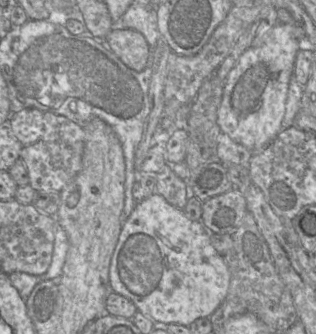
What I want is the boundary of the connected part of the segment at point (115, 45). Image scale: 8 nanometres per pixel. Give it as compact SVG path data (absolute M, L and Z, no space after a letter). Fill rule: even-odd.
M113 28L104 43L129 68L137 72L145 69L149 57L149 44L139 31Z

